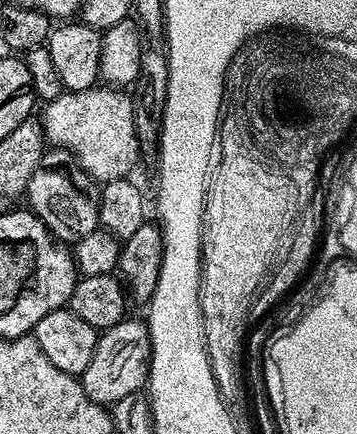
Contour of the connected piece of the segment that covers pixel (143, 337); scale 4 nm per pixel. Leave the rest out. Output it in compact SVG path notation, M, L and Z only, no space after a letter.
M124 319L99 333L93 359L81 374L81 384L88 400L95 405L110 407L121 399L136 396L146 386L147 370L151 362L151 340L142 320Z

